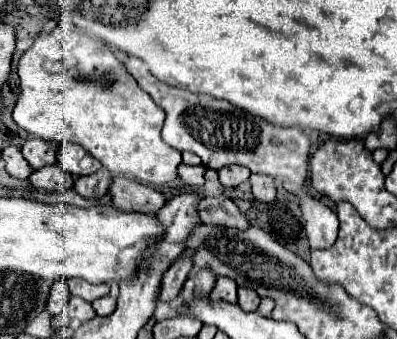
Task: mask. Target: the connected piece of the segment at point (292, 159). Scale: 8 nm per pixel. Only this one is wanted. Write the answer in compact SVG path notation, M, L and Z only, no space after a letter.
M127 58L125 66L135 76L139 86L153 98L153 102L165 110L167 118L163 126L163 140L169 146L181 152L195 152L203 160L203 164L213 170L219 170L229 164L241 164L247 166L253 174L271 174L271 178L279 180L287 192L295 194L301 200L299 206L305 218L305 230L311 248L325 248L335 242L339 228L337 214L317 196L313 196L311 188L307 186L311 140L301 128L279 128L239 108L215 112L207 108L207 100L201 100L201 96L195 96L181 88L167 86L161 80L157 80L139 58Z

